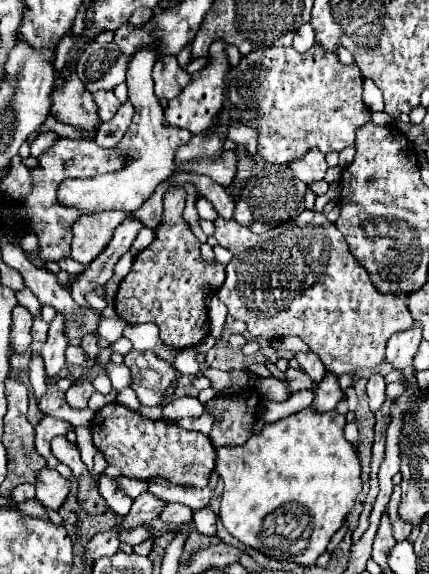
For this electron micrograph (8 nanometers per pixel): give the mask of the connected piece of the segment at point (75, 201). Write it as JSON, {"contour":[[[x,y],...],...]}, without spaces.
{"contour":[[[145,47],[133,59],[129,61],[127,69],[127,87],[129,87],[129,101],[135,107],[135,117],[131,127],[127,129],[125,137],[119,141],[115,149],[125,151],[129,155],[129,163],[121,171],[107,173],[107,175],[95,175],[89,179],[65,179],[59,183],[57,189],[57,199],[61,205],[73,207],[81,213],[99,213],[107,209],[121,209],[125,213],[131,213],[139,209],[155,191],[155,187],[163,181],[167,181],[173,171],[177,171],[177,165],[173,163],[173,155],[177,147],[185,145],[191,139],[191,133],[181,129],[181,127],[169,127],[165,123],[165,111],[153,93],[153,79],[151,79],[151,69],[153,63],[157,61],[157,51],[153,47]]]}

